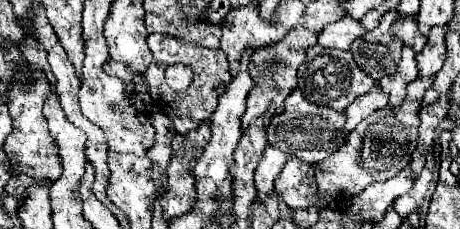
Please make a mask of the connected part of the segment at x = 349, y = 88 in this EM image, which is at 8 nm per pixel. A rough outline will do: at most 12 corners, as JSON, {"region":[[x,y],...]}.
{"region":[[307,49],[297,85],[345,111],[375,81],[351,51]]}

